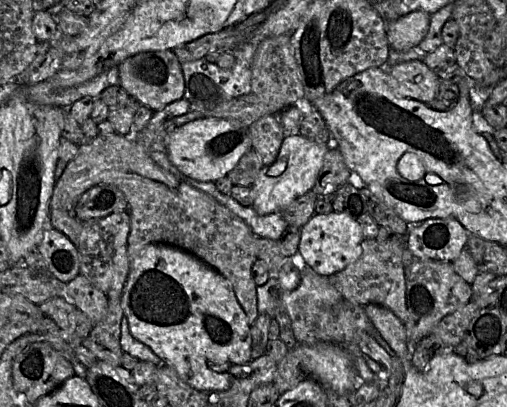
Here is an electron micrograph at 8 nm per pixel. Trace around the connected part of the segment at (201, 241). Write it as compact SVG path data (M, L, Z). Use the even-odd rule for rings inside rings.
M115 133L98 135L93 140L79 146L76 156L67 164L62 176L55 184L50 202L50 209L61 209L73 212L81 195L91 187L99 184L116 186L128 203L130 215L130 232L128 236L127 255L131 264L149 244L165 244L177 247L193 254L202 262L223 275L231 284L236 299L246 314L250 327L258 318L256 285L251 268L257 256L257 237L249 226L226 206L213 197L174 177L162 169L151 158L148 149L135 139Z

